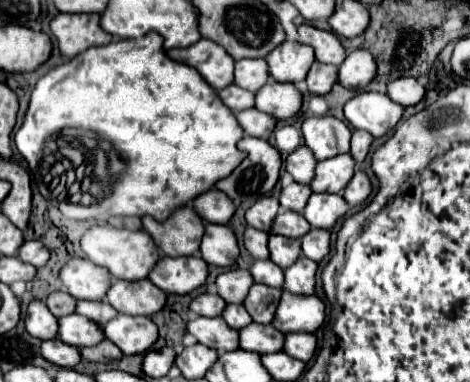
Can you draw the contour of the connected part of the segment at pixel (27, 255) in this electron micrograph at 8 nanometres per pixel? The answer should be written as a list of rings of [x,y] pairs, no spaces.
[[[30,240],[30,242],[22,244],[22,248],[18,250],[18,258],[36,268],[42,268],[48,262],[50,252],[46,250],[46,246],[40,240]]]

